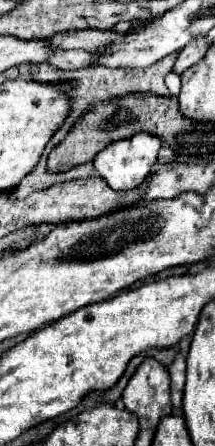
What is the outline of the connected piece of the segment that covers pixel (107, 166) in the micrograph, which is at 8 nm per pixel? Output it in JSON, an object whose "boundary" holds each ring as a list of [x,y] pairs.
{"boundary":[[[133,134],[131,138],[117,140],[117,142],[109,144],[105,150],[101,150],[95,156],[93,166],[95,166],[97,174],[101,178],[105,178],[113,190],[131,190],[131,188],[137,188],[151,174],[151,168],[157,162],[159,148],[161,148],[161,140],[157,136]]]}

